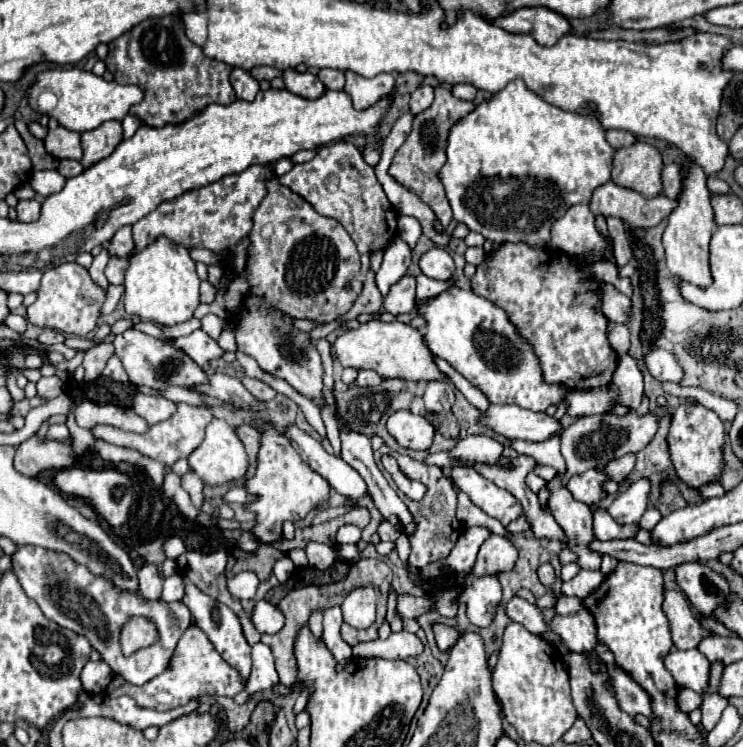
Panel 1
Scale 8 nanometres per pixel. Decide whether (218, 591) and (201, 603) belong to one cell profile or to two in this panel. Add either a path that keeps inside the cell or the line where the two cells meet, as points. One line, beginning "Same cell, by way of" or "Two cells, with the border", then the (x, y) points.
Two cells, with the border (184, 576), (188, 577), (201, 592), (207, 593), (216, 601), (227, 605), (236, 614), (240, 625)

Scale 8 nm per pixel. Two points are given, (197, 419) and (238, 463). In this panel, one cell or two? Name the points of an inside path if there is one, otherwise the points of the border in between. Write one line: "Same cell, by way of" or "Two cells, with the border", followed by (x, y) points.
Two cells, with the border (187, 458), (202, 444), (202, 441), (205, 437), (205, 428), (212, 422), (213, 418)

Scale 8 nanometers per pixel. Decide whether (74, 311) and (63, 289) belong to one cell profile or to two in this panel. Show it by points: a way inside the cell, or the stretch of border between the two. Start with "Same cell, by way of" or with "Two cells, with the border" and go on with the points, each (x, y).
Same cell, by way of (73, 311)

